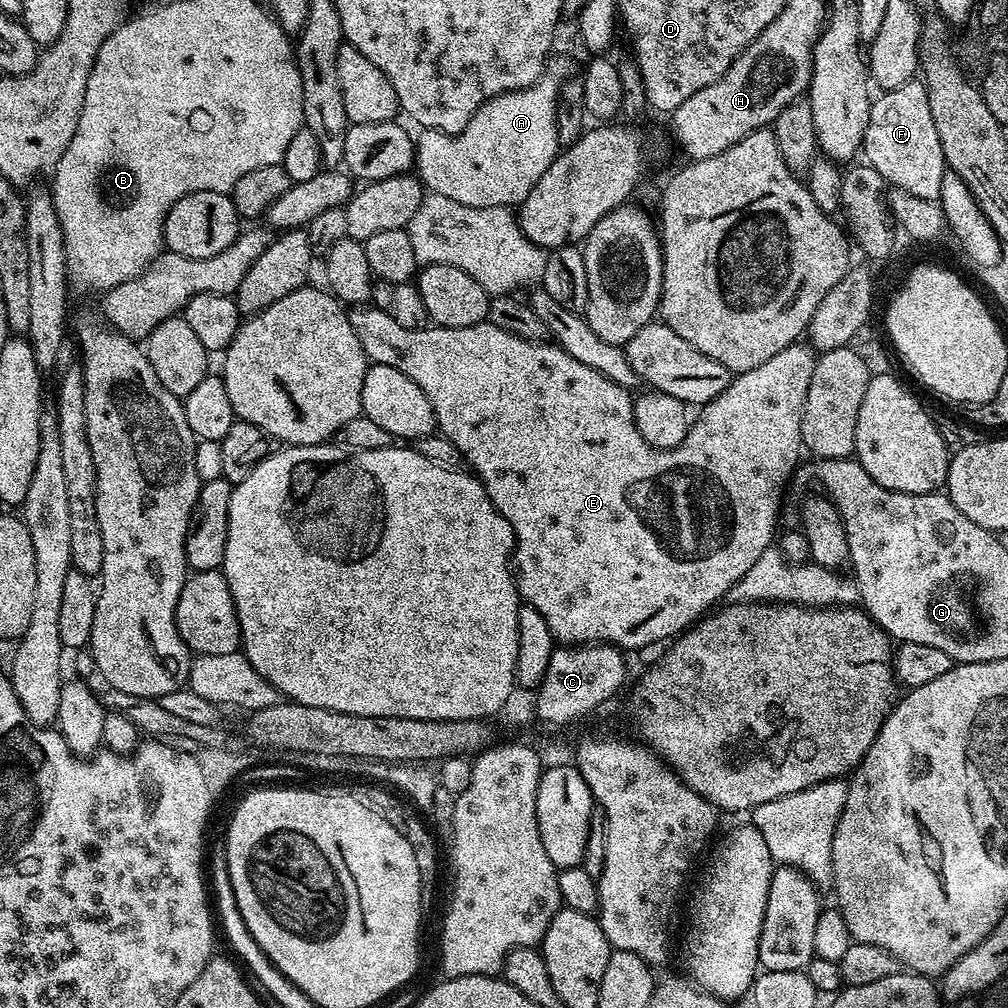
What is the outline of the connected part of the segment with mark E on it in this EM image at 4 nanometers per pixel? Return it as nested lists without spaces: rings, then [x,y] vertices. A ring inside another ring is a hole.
[[[352,306],[347,309],[347,313],[350,326],[354,326],[354,334],[358,334],[358,342],[362,342],[362,350],[372,364],[394,366],[394,370],[402,370],[402,374],[406,374],[410,382],[418,382],[422,394],[430,398],[439,435],[445,436],[447,440],[454,442],[454,446],[458,446],[464,456],[465,465],[486,490],[498,514],[502,514],[502,518],[510,522],[516,535],[516,591],[520,593],[523,603],[534,606],[534,610],[538,610],[538,614],[546,618],[546,626],[550,626],[553,641],[564,646],[603,642],[615,644],[621,650],[644,648],[647,644],[658,643],[659,640],[671,641],[691,628],[713,605],[723,601],[723,596],[735,589],[742,574],[746,574],[746,570],[750,570],[750,566],[754,566],[754,562],[762,558],[767,548],[773,547],[776,519],[780,516],[780,495],[784,492],[784,483],[791,478],[792,471],[800,460],[800,452],[802,453],[802,410],[806,402],[806,390],[810,386],[810,378],[814,374],[818,359],[817,353],[807,343],[797,342],[786,346],[786,350],[781,350],[774,354],[774,358],[762,362],[762,366],[754,366],[754,370],[733,375],[726,390],[722,390],[718,398],[699,409],[700,417],[691,421],[682,443],[673,448],[655,448],[650,446],[650,442],[646,442],[646,438],[642,438],[642,434],[638,434],[632,409],[633,393],[618,386],[618,382],[610,382],[610,378],[598,374],[598,370],[582,366],[578,358],[570,358],[570,354],[566,354],[566,350],[562,350],[555,343],[527,340],[520,338],[518,334],[506,334],[506,330],[498,330],[498,326],[487,322],[461,328],[407,328],[394,322],[390,314],[382,314],[382,310],[375,306]]]

